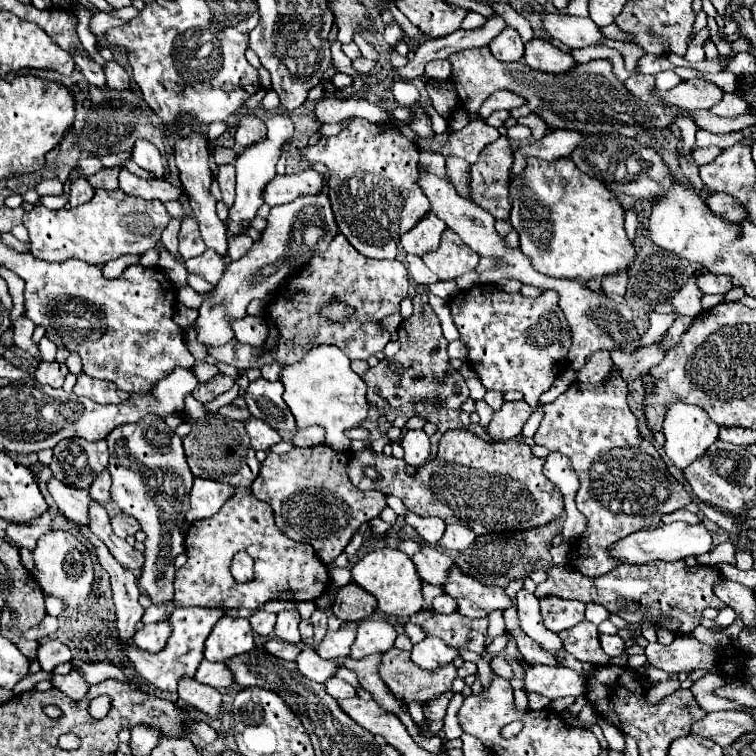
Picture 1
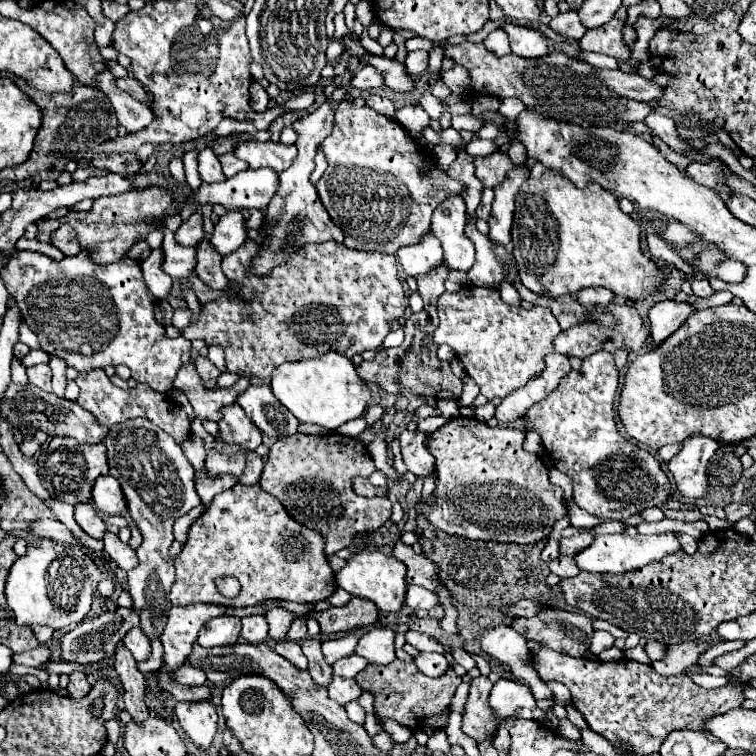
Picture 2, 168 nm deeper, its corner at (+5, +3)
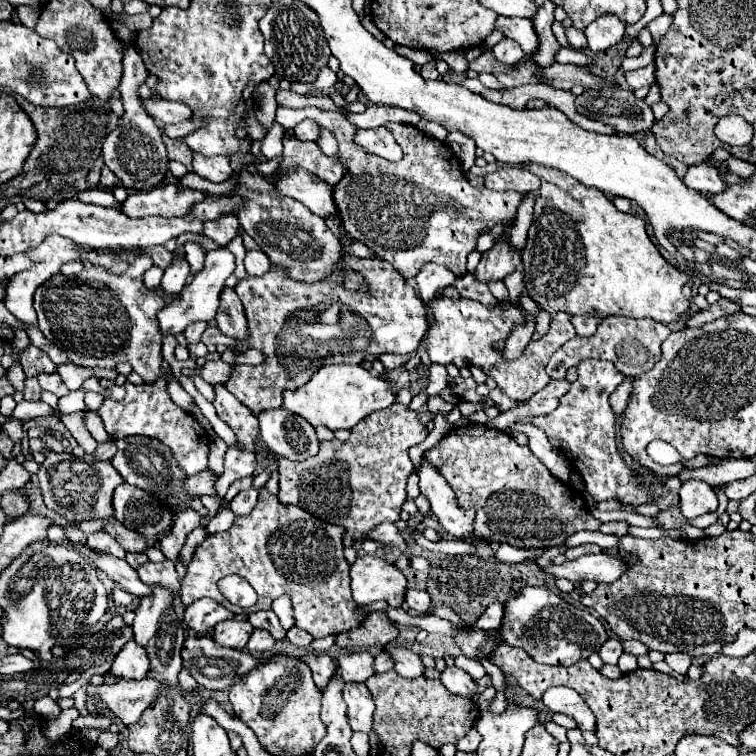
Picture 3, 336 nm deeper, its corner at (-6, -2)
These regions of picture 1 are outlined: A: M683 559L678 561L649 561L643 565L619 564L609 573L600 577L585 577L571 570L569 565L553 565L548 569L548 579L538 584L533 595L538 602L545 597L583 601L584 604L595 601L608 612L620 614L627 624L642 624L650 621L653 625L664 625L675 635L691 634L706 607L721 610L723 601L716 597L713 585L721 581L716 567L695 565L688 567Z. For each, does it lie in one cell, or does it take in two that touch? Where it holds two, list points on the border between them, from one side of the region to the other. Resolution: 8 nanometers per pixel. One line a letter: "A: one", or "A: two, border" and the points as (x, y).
A: one

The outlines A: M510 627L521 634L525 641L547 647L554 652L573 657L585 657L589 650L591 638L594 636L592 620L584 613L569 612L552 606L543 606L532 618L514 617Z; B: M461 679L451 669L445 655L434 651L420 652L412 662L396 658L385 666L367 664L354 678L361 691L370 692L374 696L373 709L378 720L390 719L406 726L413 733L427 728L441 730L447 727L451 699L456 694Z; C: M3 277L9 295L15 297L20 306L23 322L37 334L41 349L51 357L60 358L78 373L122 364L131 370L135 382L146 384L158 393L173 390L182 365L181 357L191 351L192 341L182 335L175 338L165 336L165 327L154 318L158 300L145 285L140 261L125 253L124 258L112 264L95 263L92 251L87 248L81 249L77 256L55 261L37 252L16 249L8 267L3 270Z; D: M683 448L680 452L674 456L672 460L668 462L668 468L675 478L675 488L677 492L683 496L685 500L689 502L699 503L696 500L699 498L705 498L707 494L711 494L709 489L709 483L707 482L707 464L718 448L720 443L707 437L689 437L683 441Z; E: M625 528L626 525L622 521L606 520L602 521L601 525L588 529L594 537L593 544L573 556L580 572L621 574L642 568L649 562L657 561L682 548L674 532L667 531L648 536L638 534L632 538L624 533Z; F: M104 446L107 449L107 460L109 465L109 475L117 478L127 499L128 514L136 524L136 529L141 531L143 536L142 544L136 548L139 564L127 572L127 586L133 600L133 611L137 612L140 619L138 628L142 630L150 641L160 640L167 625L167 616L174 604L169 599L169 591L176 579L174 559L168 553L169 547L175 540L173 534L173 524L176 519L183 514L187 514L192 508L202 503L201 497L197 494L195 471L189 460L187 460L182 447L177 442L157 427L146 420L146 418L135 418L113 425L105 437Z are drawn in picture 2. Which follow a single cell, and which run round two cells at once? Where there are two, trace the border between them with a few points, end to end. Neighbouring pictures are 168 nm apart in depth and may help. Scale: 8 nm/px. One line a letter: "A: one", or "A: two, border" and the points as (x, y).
A: one
B: two, border (412, 662), (430, 677), (438, 677), (450, 667)
C: one
D: one
E: two, border (623, 533), (599, 533), (593, 536)
F: one

